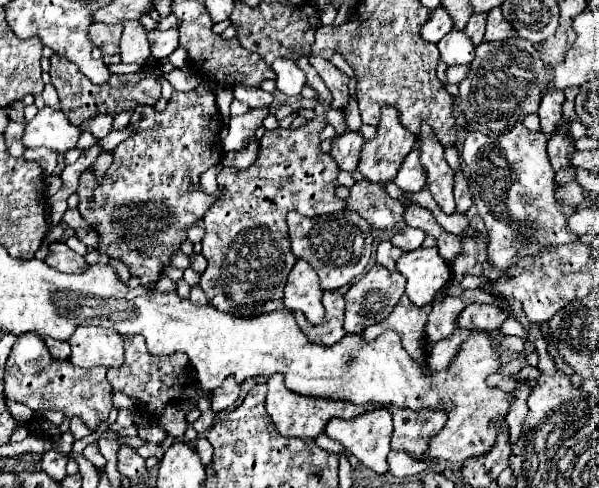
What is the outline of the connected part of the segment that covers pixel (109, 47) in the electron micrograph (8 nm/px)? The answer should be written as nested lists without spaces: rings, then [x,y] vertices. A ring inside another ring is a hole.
[[[97,22],[89,28],[91,40],[103,50],[103,62],[105,64],[119,64],[121,62],[121,56],[119,56],[121,32],[123,32],[123,26],[119,26],[119,24],[107,26],[107,24]]]

